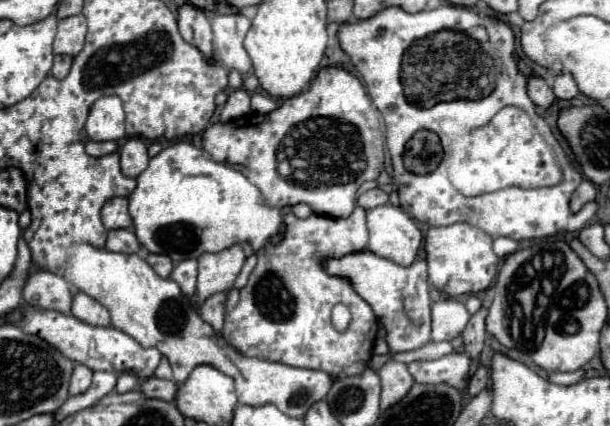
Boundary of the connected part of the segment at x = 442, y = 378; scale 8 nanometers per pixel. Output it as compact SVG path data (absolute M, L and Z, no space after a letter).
M454 352L454 354L442 356L438 360L408 364L412 378L420 384L446 382L446 384L462 390L468 396L476 396L486 386L488 370L484 366L480 366L478 372L468 380L468 368L470 368L470 358L462 352Z

